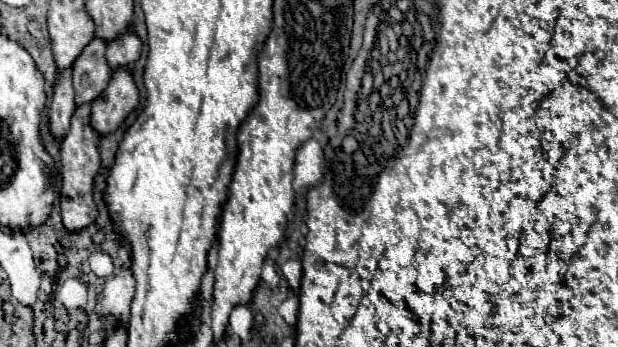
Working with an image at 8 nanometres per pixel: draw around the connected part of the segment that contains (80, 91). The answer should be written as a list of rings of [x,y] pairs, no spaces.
[[[94,38],[72,66],[72,74],[74,74],[72,84],[78,106],[94,102],[108,86],[112,72],[108,62],[104,60],[104,52],[106,52],[104,42]]]

